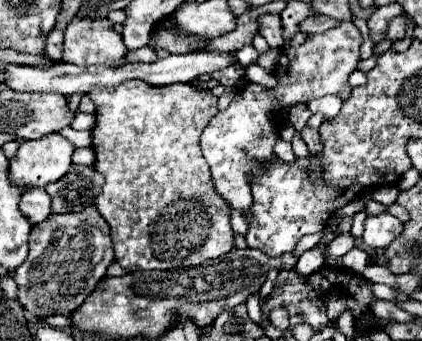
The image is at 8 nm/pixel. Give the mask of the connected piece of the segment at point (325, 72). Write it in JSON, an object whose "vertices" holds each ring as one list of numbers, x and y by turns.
{"vertices":[[339,23,325,33,309,35,299,47,283,49,273,69,277,73,277,87,265,89,257,83,245,83,237,89,231,105,225,111,219,111,203,129,201,149,211,165,215,189,245,219,251,219,251,179,263,175,267,163,279,161,273,151,283,127,279,115,291,105,309,103,323,95,335,95,345,101,351,93,347,79,357,69,361,43,361,33,353,23]]}

